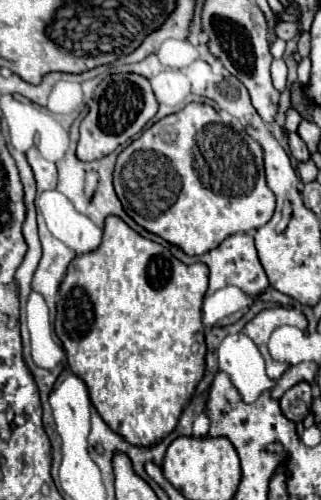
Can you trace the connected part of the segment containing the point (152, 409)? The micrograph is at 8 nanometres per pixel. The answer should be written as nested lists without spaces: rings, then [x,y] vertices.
[[[107,216],[99,248],[75,256],[61,282],[55,332],[67,352],[69,368],[87,384],[99,416],[113,432],[135,446],[151,446],[165,438],[177,426],[183,408],[203,378],[207,346],[201,306],[207,276],[209,270],[203,262],[187,266],[169,248],[137,234],[119,216]]]

